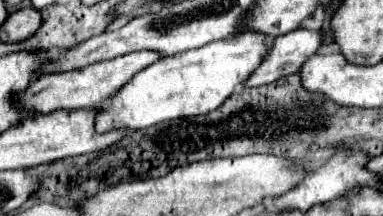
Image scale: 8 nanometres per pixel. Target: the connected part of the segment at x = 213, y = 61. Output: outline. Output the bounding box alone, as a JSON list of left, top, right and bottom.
[96,31,272,129]

